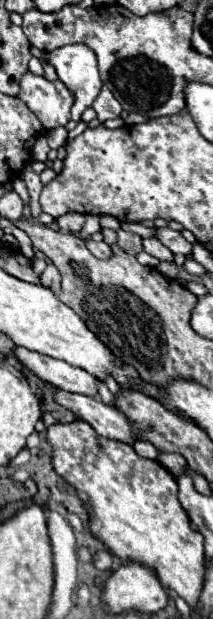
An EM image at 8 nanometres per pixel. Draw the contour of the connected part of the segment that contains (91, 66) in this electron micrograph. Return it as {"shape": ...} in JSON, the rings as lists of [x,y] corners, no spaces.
{"shape":[[[68,44],[54,52],[42,52],[31,45],[31,54],[36,58],[46,58],[54,64],[58,78],[76,94],[72,106],[72,120],[80,122],[80,116],[98,98],[102,80],[98,74],[98,60],[92,48],[86,44]]]}

